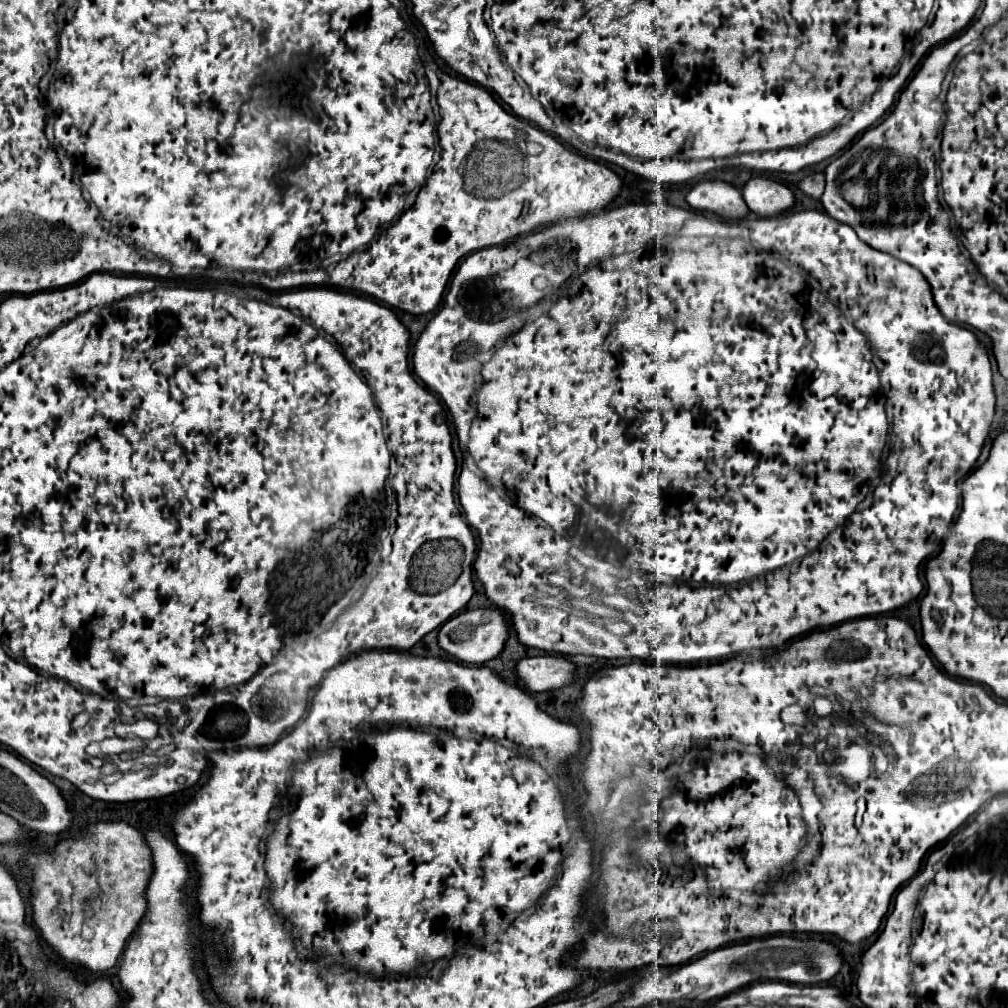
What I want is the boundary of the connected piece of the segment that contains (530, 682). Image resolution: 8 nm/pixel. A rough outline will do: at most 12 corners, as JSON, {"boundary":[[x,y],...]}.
{"boundary":[[562,656],[520,660],[514,674],[528,692],[570,684],[574,664]]}

